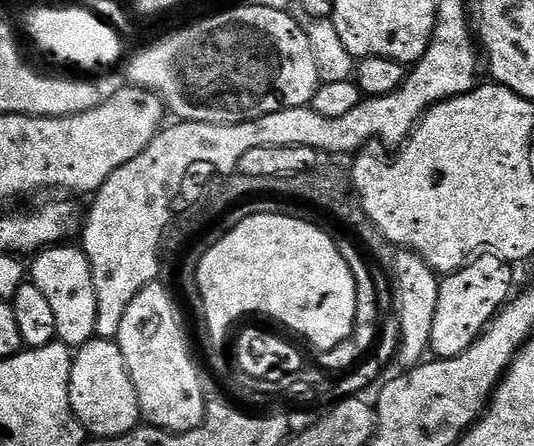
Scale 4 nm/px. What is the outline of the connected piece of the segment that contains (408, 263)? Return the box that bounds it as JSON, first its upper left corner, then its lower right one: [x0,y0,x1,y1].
[393,251,441,371]

